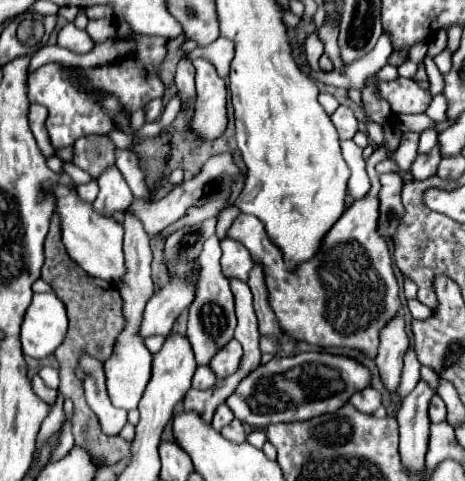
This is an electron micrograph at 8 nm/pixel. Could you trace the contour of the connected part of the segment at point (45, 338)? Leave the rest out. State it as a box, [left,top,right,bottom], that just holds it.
[21,293,67,357]

